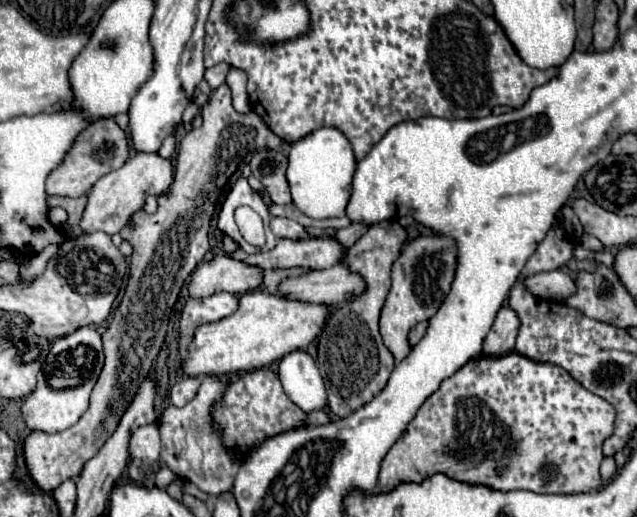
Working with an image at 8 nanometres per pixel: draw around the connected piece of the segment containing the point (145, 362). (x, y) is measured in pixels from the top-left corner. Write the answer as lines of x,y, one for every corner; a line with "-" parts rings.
222,84
212,92
208,104
202,106
202,118
202,126
198,130
190,130
180,140
174,182
168,192
158,196
158,210
154,214
146,214
142,210
136,212
134,228
124,228
120,232
122,238
134,244
130,278
124,298
114,312
112,322
108,324
108,332
102,336
106,362
100,380
92,390
88,410
68,430
54,434
32,432
24,440
24,458
28,470
44,492
58,488
64,480
76,478
82,472
82,466
96,456
104,440
108,440
108,436
116,430
116,424
132,402
140,380
144,380
154,366
178,292
210,248
208,228
212,212
236,166
252,150
280,148
282,140
258,116
244,116
232,108
232,92
228,84

